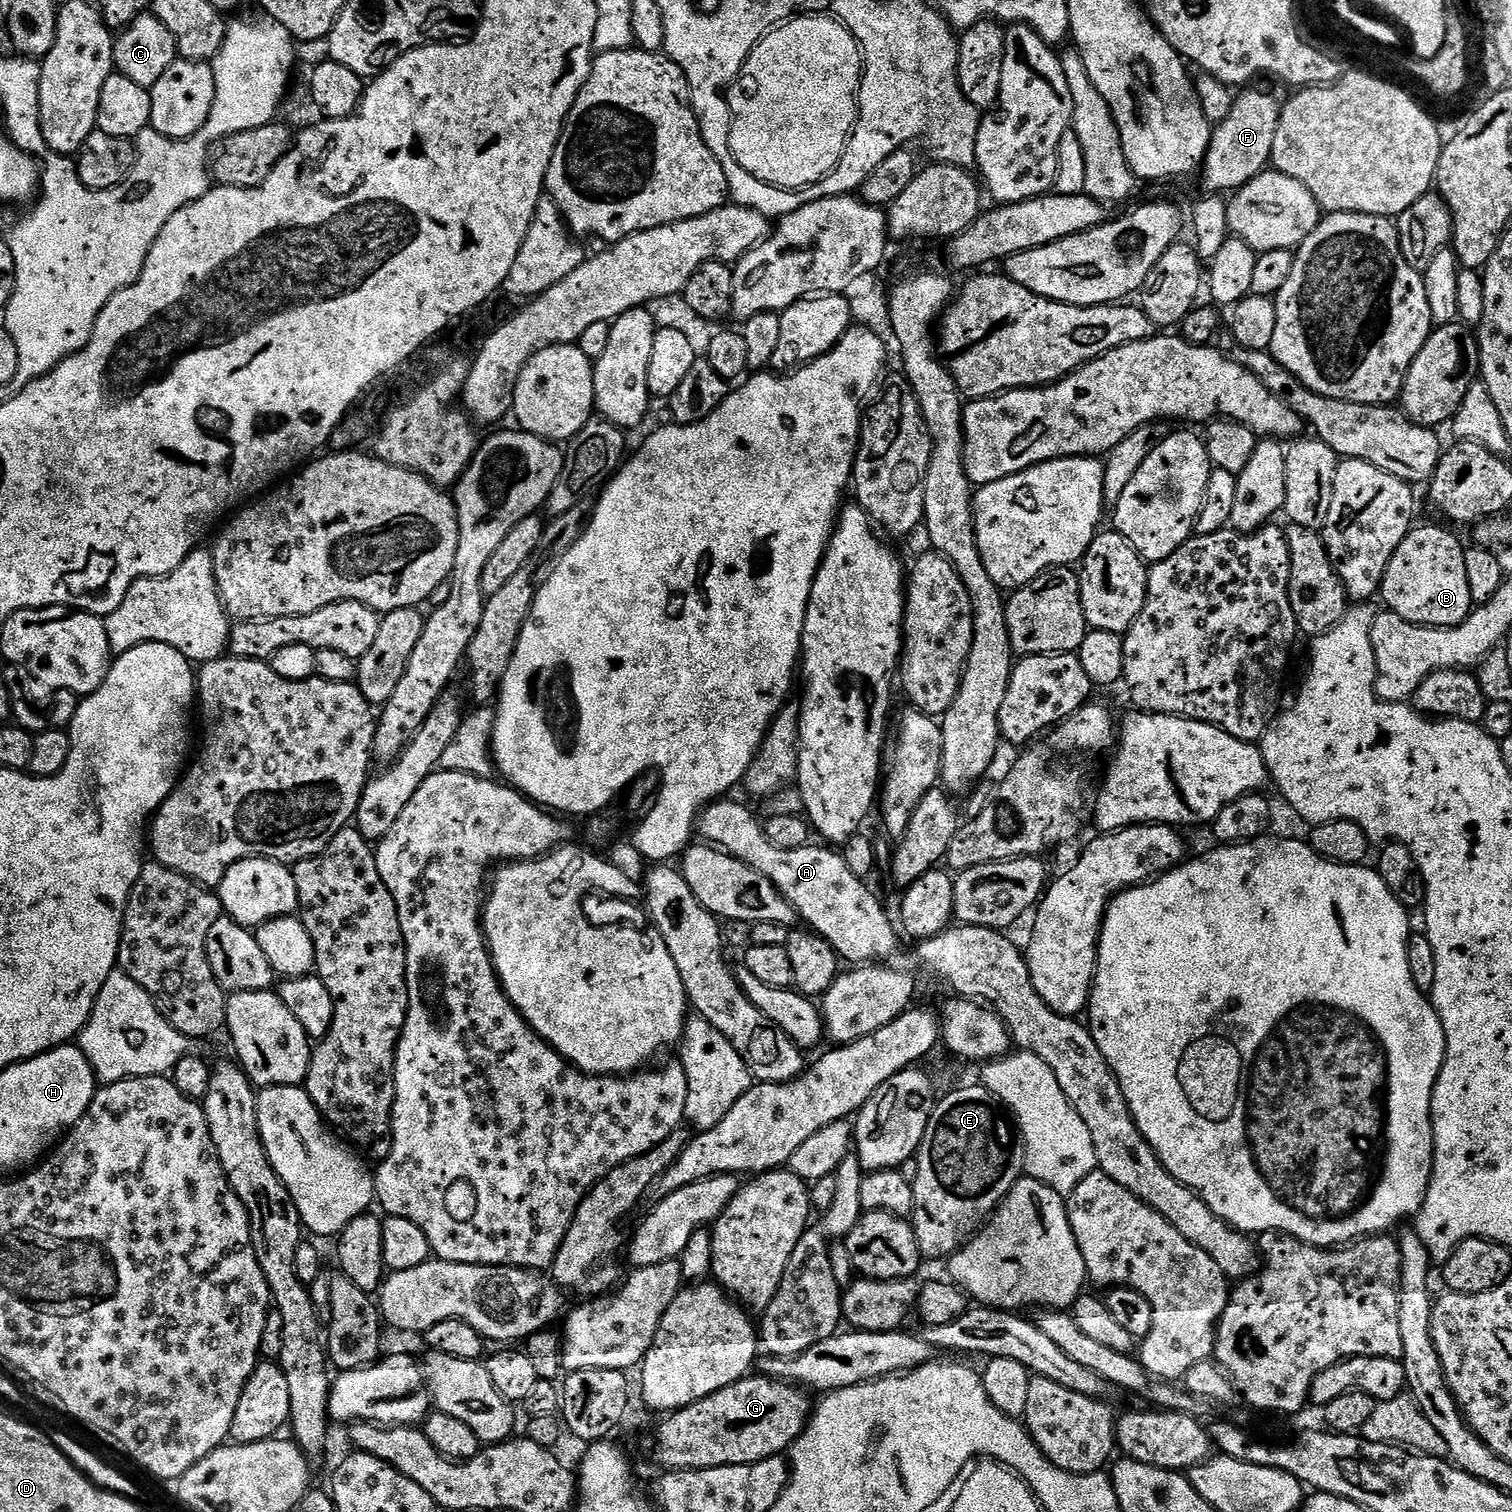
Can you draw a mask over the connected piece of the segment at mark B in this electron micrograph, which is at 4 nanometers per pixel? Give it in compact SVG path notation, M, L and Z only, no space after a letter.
M1413 527L1408 537L1394 550L1394 558L1390 558L1390 566L1386 566L1384 581L1379 595L1384 596L1383 607L1387 611L1398 614L1406 622L1421 624L1427 628L1453 628L1464 621L1473 610L1470 598L1470 582L1466 582L1465 545L1452 532L1444 528Z

